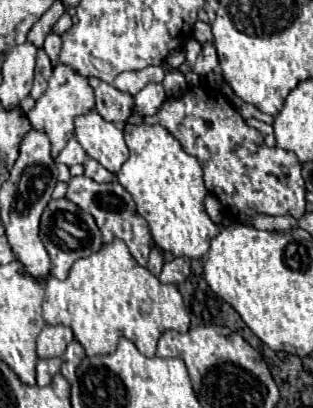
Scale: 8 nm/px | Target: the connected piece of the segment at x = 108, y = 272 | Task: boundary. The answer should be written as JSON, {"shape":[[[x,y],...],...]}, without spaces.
{"shape":[[[114,239],[102,245],[102,249],[92,253],[90,257],[76,261],[64,281],[56,277],[48,279],[46,297],[44,297],[44,319],[50,325],[58,325],[58,323],[68,325],[74,331],[74,337],[86,349],[88,357],[112,353],[120,337],[128,337],[140,349],[140,353],[144,353],[146,357],[154,357],[156,343],[164,331],[174,329],[184,333],[188,331],[190,325],[190,317],[186,313],[178,287],[172,283],[162,285],[146,267],[136,263],[136,259],[130,255],[128,247],[120,239]]]}

